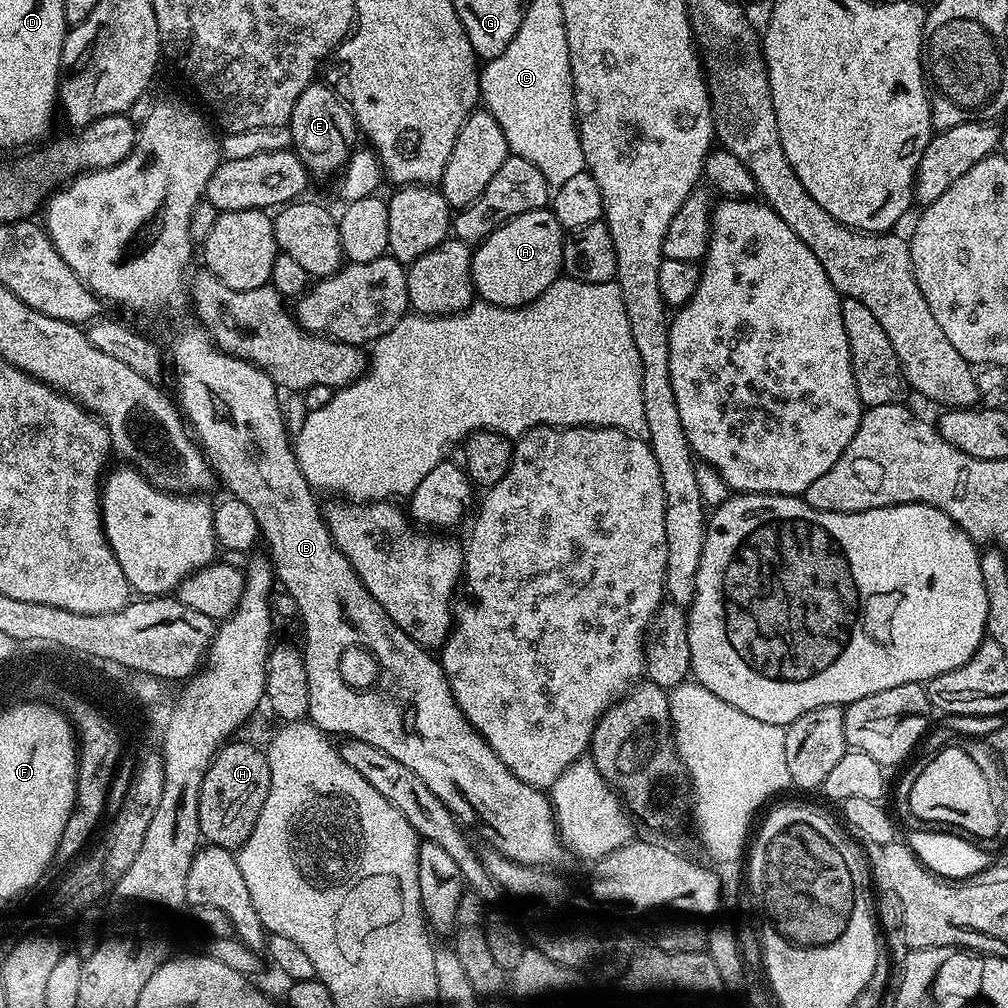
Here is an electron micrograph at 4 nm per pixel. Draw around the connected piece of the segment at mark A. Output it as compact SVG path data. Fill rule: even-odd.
M539 208L533 212L518 214L513 218L513 220L507 220L507 222L505 222L502 227L494 229L493 232L490 233L490 235L488 235L488 237L485 238L480 244L475 245L474 251L472 253L472 287L474 289L475 295L479 297L479 299L485 304L493 304L494 306L502 306L503 308L521 308L523 304L534 302L561 275L564 266L565 239L565 229L560 227L558 218L548 208Z

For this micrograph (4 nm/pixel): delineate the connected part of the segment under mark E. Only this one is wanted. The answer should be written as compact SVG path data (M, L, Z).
M313 82L306 86L306 90L302 90L302 94L298 94L298 102L294 102L292 119L286 125L292 131L292 148L309 175L315 179L337 175L357 147L356 136L358 140L358 129L352 116L352 109L335 87L328 85L327 88L320 83Z

